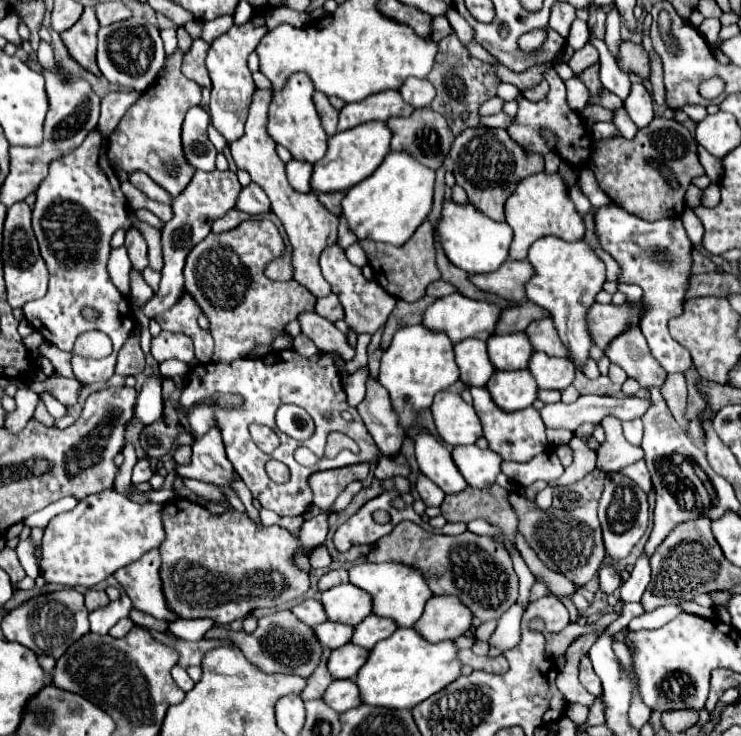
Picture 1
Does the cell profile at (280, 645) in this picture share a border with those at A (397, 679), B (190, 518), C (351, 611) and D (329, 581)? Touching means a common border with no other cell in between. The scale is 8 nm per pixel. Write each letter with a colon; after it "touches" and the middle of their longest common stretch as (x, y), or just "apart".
A: apart
B: touches (279, 608)
C: apart
D: apart

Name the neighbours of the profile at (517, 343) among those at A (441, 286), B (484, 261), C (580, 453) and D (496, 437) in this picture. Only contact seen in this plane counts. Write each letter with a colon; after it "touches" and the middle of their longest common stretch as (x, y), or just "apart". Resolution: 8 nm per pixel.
A: apart
B: apart
C: apart
D: apart

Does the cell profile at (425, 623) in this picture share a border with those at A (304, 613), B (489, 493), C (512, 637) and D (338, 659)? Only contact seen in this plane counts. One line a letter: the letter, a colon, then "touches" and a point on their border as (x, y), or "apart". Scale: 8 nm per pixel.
A: apart
B: apart
C: apart
D: apart

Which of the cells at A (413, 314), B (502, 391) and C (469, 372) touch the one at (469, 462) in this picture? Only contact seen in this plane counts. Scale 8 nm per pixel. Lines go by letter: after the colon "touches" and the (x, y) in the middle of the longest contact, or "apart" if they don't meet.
A: apart
B: apart
C: apart

